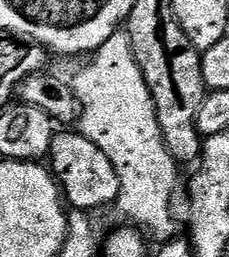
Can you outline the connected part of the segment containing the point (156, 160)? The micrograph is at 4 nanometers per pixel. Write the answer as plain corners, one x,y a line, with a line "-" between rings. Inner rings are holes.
117,31
114,35
110,35
110,39
106,39
106,43
102,43
102,47
96,50
94,56
91,58
92,65
88,65
84,69
84,81
75,82
74,88
76,90
76,98
80,104
80,116
78,118
78,131
90,142
96,143
98,147
106,153
110,163
114,165
114,171
117,172
117,177
120,180
120,195
118,200
118,208
120,213
125,217
125,222
131,223
133,226
139,227
145,234
160,237
159,239
168,239
173,236
172,233
172,192
176,189
176,169
178,170
178,163
170,155
170,151
166,147
166,143
162,139
162,131
158,127
158,119
156,118
156,108
151,99
146,99
146,86
144,83
144,76
142,71
135,67
124,69
124,57
126,61
126,37
123,32

